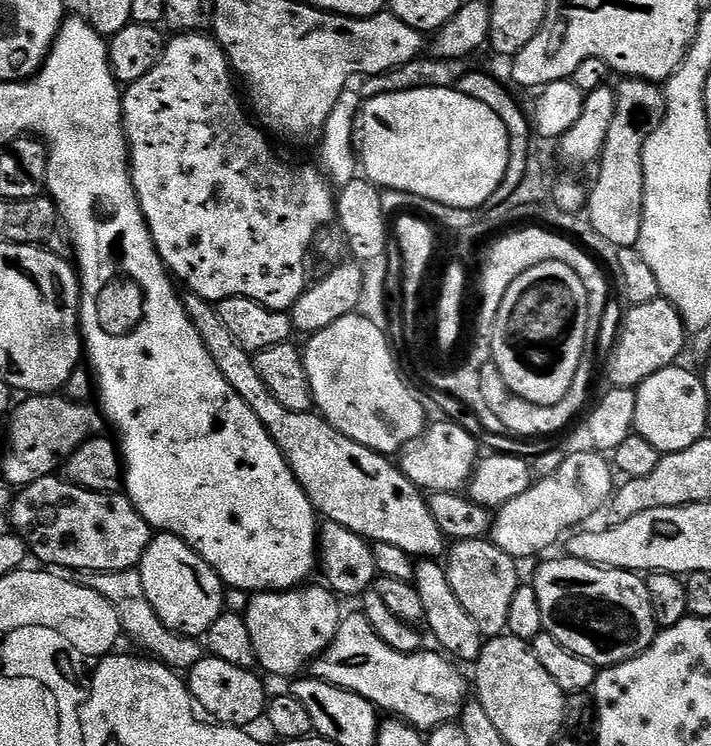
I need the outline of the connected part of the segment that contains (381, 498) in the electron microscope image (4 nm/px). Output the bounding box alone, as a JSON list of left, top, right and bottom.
[183,294,446,558]

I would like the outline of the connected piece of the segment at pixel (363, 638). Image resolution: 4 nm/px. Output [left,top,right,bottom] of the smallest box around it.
[310,610,470,730]

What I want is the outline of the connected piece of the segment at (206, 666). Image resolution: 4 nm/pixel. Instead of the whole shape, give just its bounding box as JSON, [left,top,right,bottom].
[186,655,270,729]

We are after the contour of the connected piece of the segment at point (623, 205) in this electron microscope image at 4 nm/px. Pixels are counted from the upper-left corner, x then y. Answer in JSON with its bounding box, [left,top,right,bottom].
[586,78,664,248]

